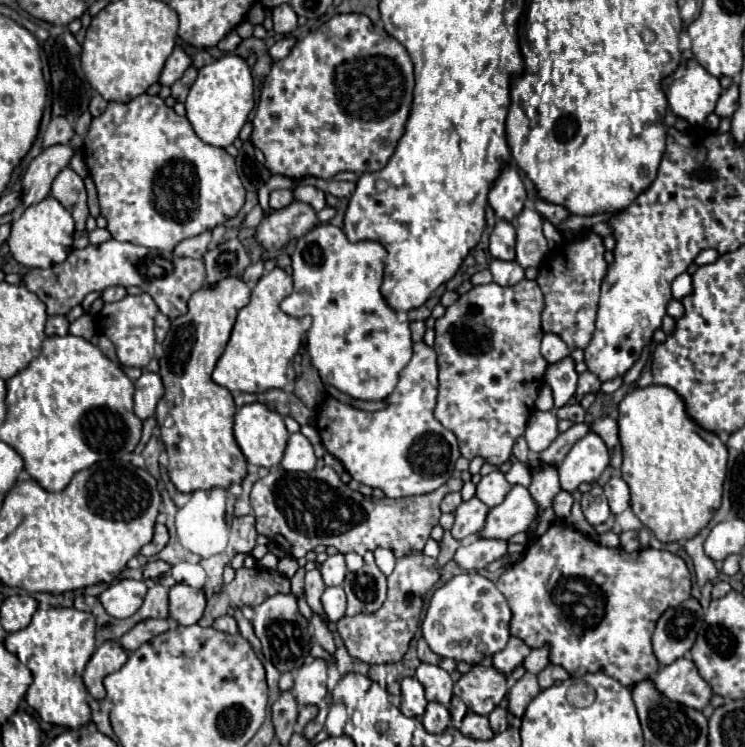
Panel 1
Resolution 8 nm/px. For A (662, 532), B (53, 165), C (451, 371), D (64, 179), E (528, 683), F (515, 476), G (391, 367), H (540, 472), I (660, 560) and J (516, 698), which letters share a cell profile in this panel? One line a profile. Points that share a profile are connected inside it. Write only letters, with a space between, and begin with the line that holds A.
A
B
C
D
E J
F
G
H
I

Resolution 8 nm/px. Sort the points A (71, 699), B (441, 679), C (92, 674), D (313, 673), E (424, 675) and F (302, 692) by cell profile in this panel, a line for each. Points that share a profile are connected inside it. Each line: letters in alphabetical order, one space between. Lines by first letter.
A
B E
C
D F

